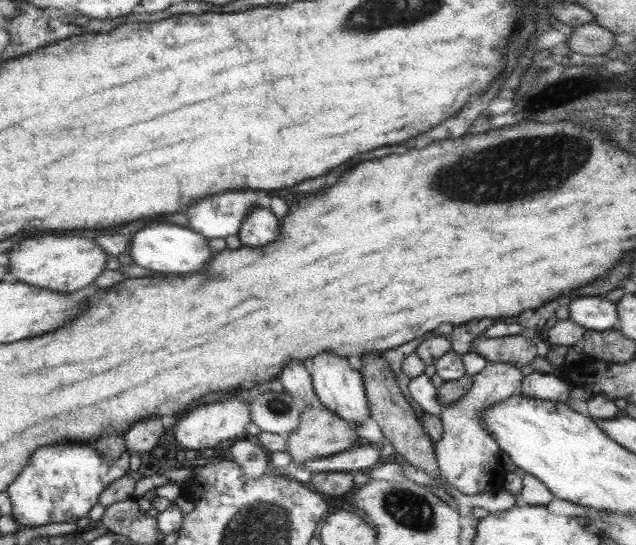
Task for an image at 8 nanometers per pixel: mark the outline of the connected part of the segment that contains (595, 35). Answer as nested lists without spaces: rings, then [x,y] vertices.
[[[595,23],[571,26],[573,34],[565,41],[573,53],[585,56],[603,55],[611,52],[616,45],[615,35]]]

